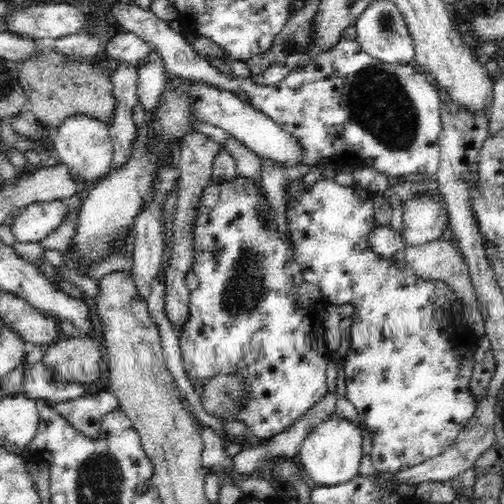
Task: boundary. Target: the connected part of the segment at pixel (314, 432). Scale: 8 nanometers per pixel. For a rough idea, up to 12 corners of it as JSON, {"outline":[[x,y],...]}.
{"outline":[[331,414],[302,440],[297,460],[317,486],[358,475],[362,433]]}

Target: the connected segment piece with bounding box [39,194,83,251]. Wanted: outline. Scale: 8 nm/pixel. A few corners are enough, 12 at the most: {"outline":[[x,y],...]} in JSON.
{"outline":[[65,199],[65,219],[39,244],[43,250],[66,250],[74,240],[83,200]]}

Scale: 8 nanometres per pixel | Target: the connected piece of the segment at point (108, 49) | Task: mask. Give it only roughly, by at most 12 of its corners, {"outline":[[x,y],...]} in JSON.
{"outline":[[124,30],[108,40],[103,55],[138,67],[154,48]]}

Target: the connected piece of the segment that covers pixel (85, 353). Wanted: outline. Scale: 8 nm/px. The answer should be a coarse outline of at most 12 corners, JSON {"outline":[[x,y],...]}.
{"outline":[[72,336],[41,361],[58,382],[100,380],[98,342]]}

